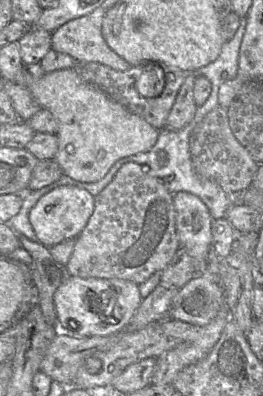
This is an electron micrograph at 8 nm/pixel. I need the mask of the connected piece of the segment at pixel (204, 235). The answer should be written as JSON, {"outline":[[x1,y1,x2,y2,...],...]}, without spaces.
{"outline":[[188,192,174,194,174,206,180,247,193,258,197,275,206,274,213,218,205,203]]}

